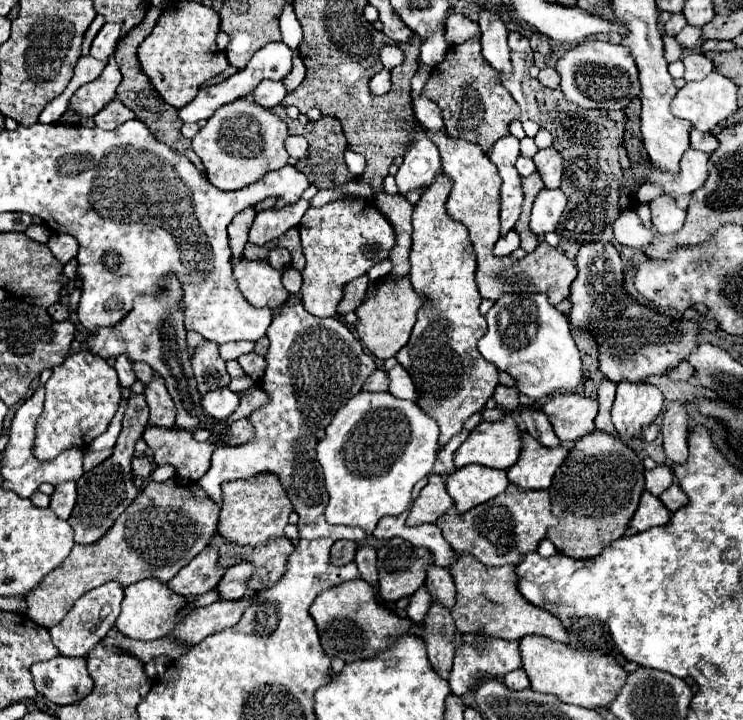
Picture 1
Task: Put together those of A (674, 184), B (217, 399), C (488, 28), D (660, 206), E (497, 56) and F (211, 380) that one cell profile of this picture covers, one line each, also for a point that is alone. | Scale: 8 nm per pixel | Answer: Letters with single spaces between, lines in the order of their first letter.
A
B
C E
D
F

